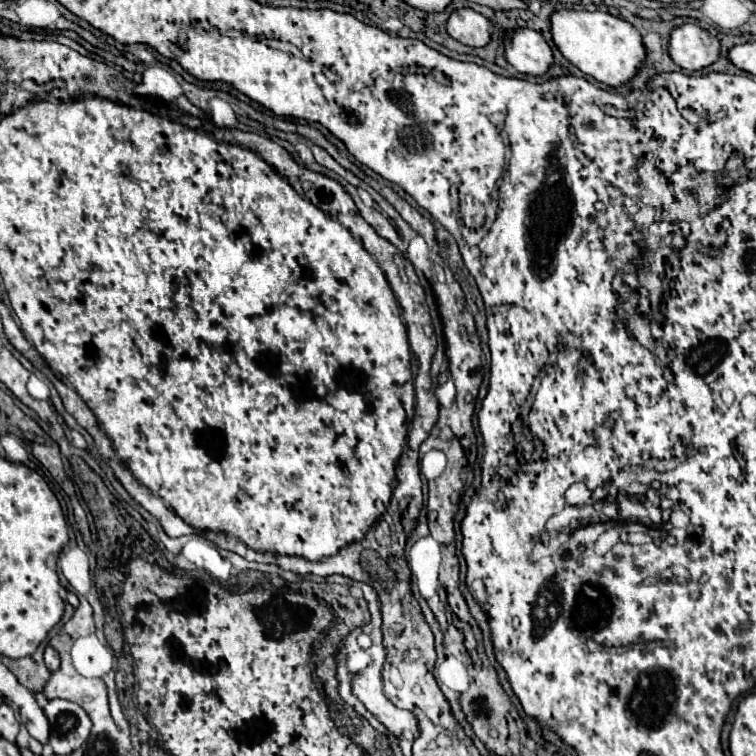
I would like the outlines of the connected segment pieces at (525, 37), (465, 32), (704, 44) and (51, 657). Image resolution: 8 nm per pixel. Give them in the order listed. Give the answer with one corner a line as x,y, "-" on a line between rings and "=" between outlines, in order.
518,28
506,38
506,60
522,74
544,76
554,64
554,54
540,32
=
470,8
454,10
448,18
448,34
472,48
482,48
492,42
490,38
490,22
480,12
=
684,24
670,34
670,56
680,68
696,72
718,60
720,42
708,30
696,24
=
48,646
46,652
44,652
44,662
46,662
46,666
48,666
50,672
56,672
60,668
60,654
54,648

